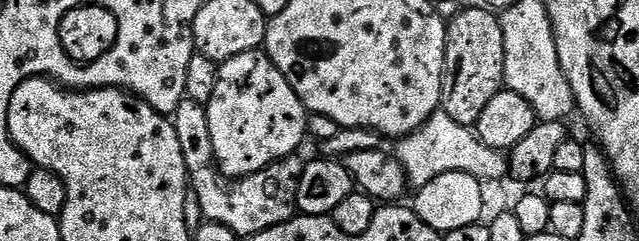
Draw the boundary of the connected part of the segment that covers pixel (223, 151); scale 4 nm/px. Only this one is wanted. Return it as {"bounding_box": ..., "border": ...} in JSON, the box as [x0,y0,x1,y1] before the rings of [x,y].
{"bounding_box":[207,51,308,178],"border":[[[265,51],[236,54],[236,58],[223,60],[218,64],[216,90],[212,90],[212,98],[207,102],[208,134],[214,147],[214,159],[218,168],[227,178],[251,176],[264,170],[285,156],[293,156],[299,151],[302,139],[308,136],[308,113],[300,102],[296,90],[280,74],[280,70],[270,61]]]}

